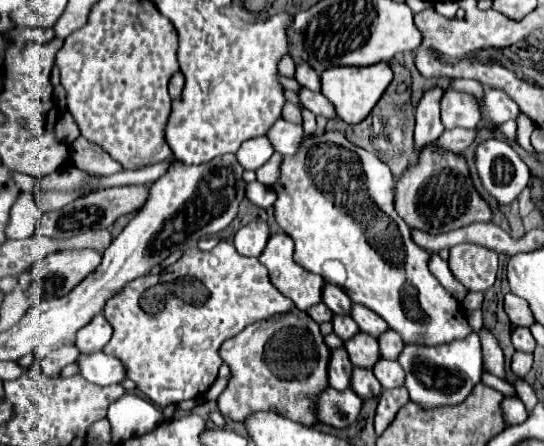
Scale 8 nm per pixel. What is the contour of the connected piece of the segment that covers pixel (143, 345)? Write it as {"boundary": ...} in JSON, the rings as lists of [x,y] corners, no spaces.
{"boundary":[[[219,242],[219,244],[217,244],[213,250],[209,250],[209,252],[203,252],[203,250],[199,250],[199,248],[185,248],[183,256],[181,256],[175,264],[167,266],[167,268],[165,268],[163,272],[159,272],[159,274],[149,274],[149,276],[143,276],[143,278],[139,278],[139,280],[133,280],[131,284],[127,284],[127,288],[125,288],[123,292],[119,292],[119,296],[111,298],[111,300],[105,304],[103,316],[107,318],[107,322],[109,322],[111,328],[113,328],[113,338],[111,338],[109,344],[103,348],[103,352],[105,352],[105,354],[111,354],[111,356],[115,356],[115,358],[119,358],[119,360],[125,364],[125,368],[127,368],[127,378],[133,380],[133,382],[137,384],[137,388],[139,388],[149,400],[153,400],[155,404],[159,404],[159,406],[165,408],[165,406],[169,406],[169,404],[177,404],[177,402],[183,402],[183,400],[189,400],[189,398],[199,398],[199,396],[203,396],[203,394],[209,390],[209,386],[215,382],[217,370],[219,370],[219,366],[221,366],[221,358],[219,358],[217,350],[219,350],[219,346],[221,346],[227,338],[239,334],[245,326],[249,326],[249,324],[253,324],[253,322],[257,322],[257,320],[271,318],[273,314],[277,314],[277,312],[287,312],[287,310],[291,310],[291,308],[293,308],[291,300],[287,300],[287,298],[271,284],[267,268],[265,268],[257,258],[241,256],[229,242]]]}

